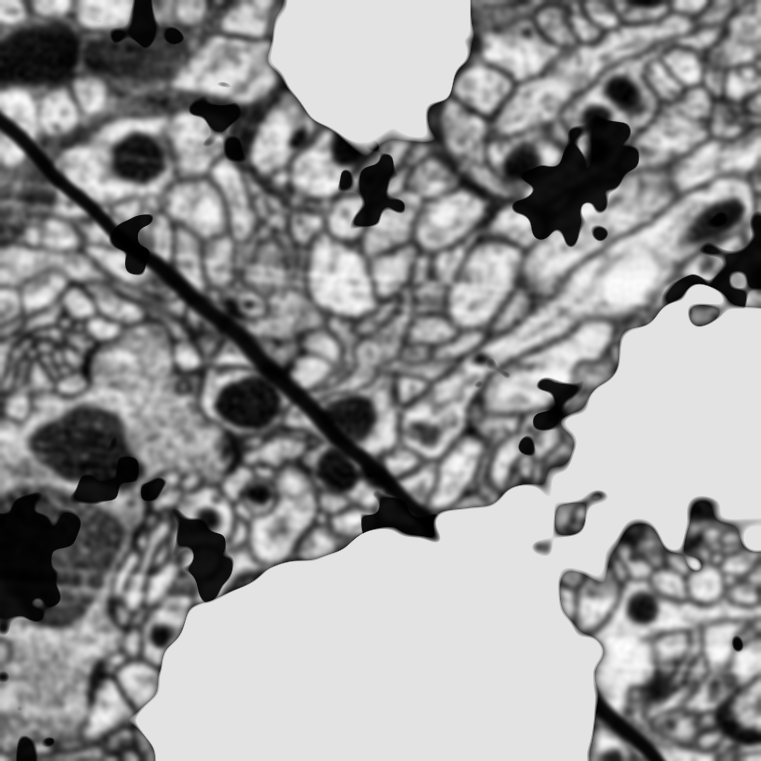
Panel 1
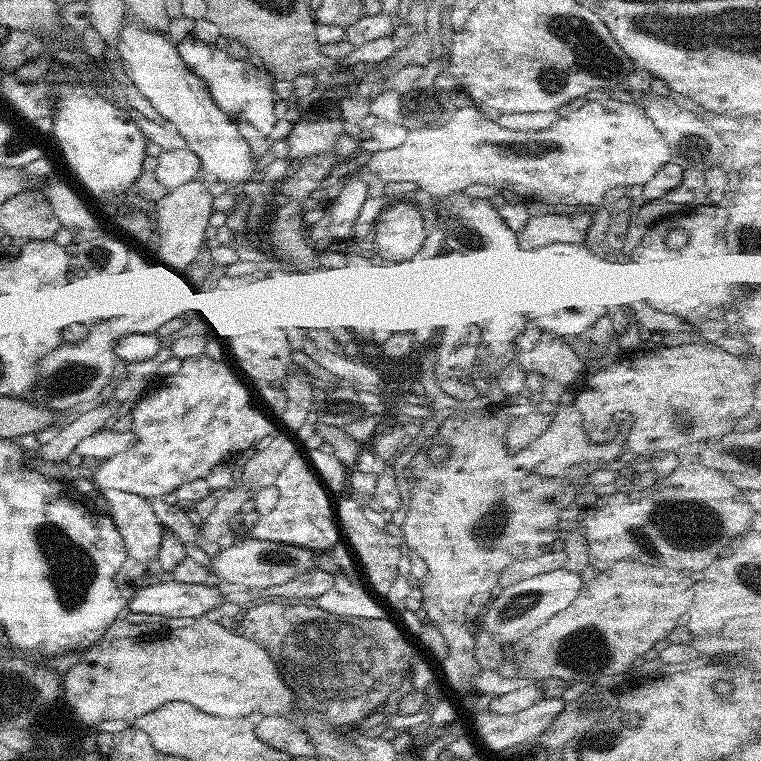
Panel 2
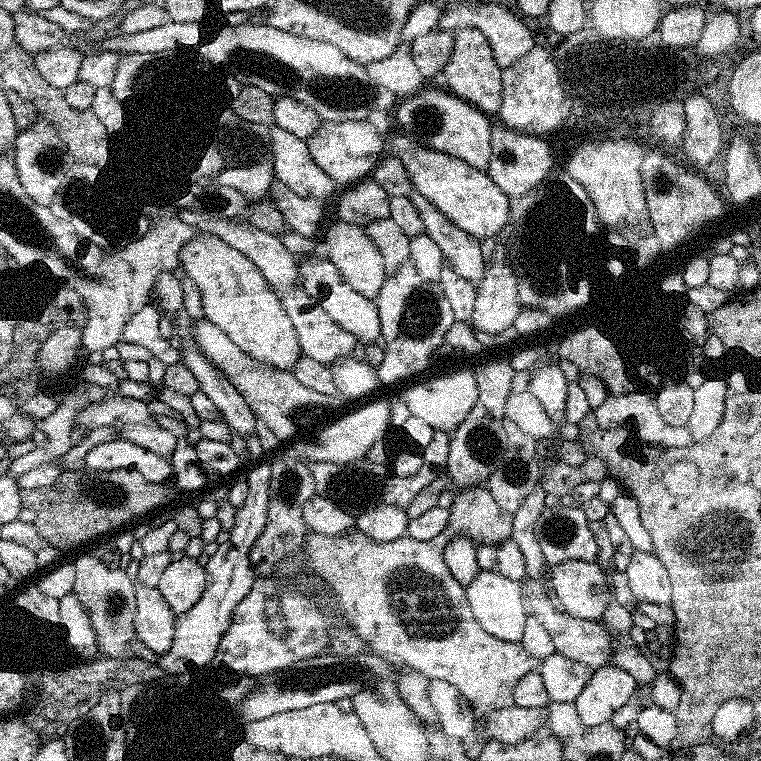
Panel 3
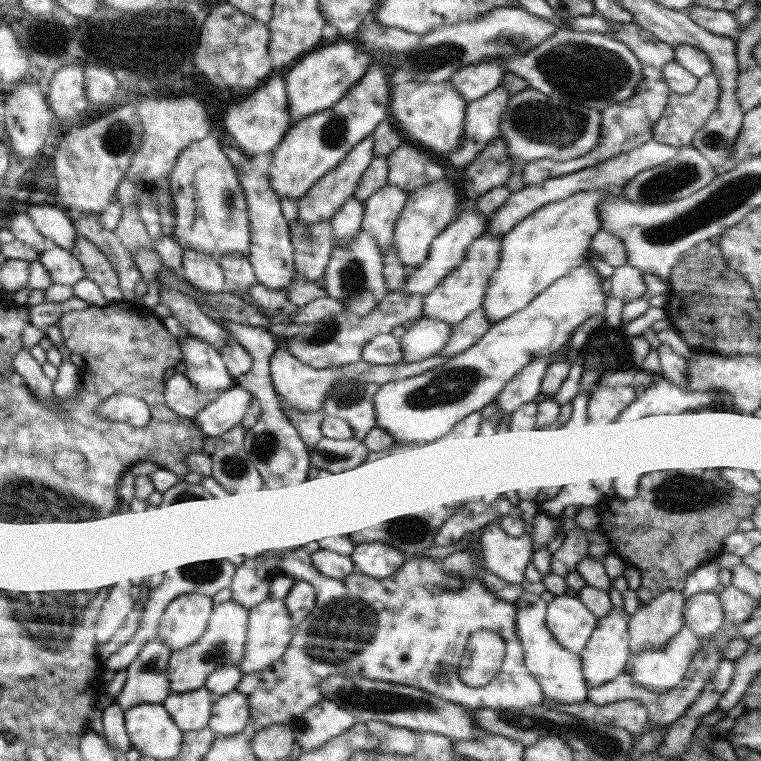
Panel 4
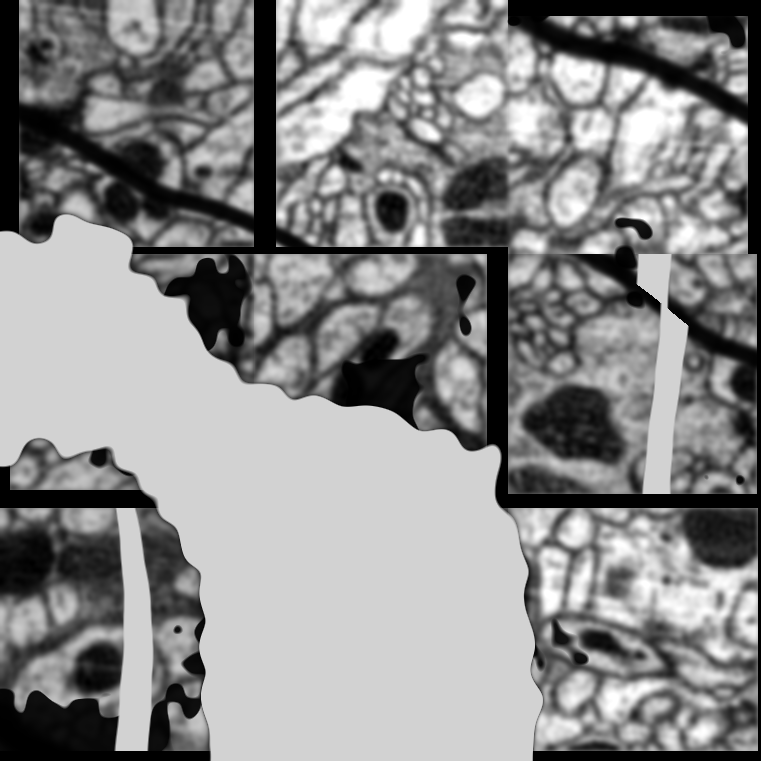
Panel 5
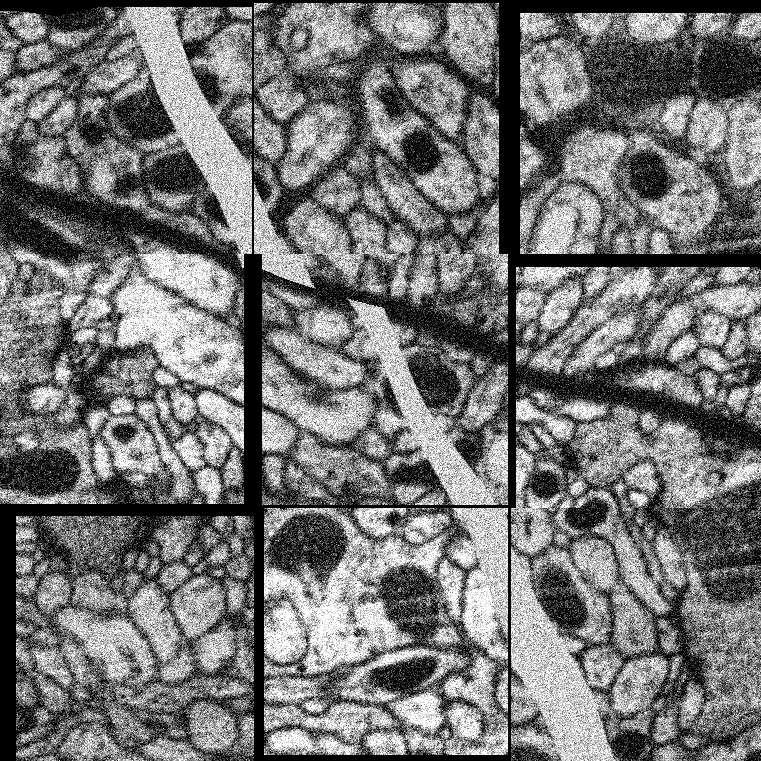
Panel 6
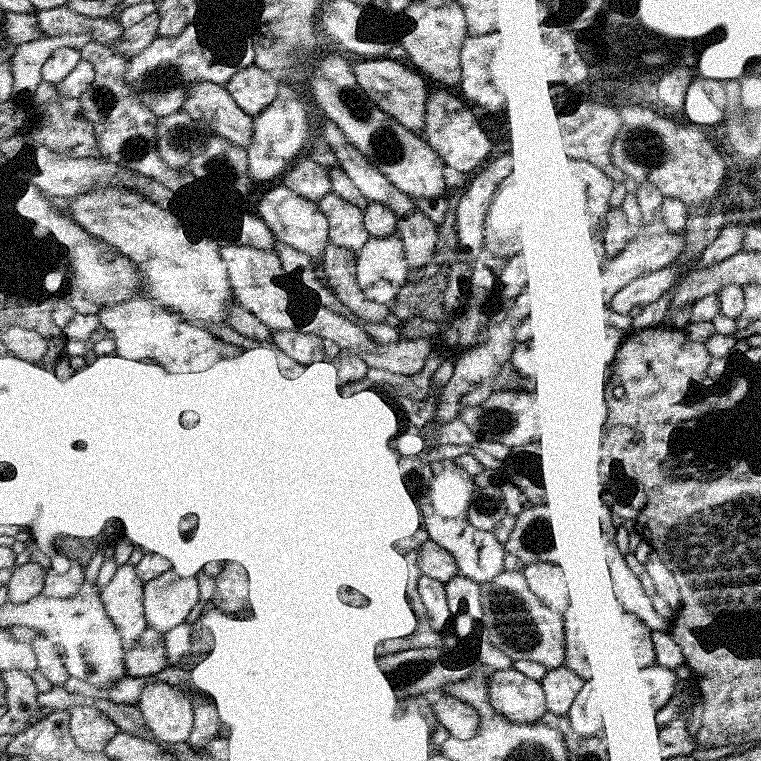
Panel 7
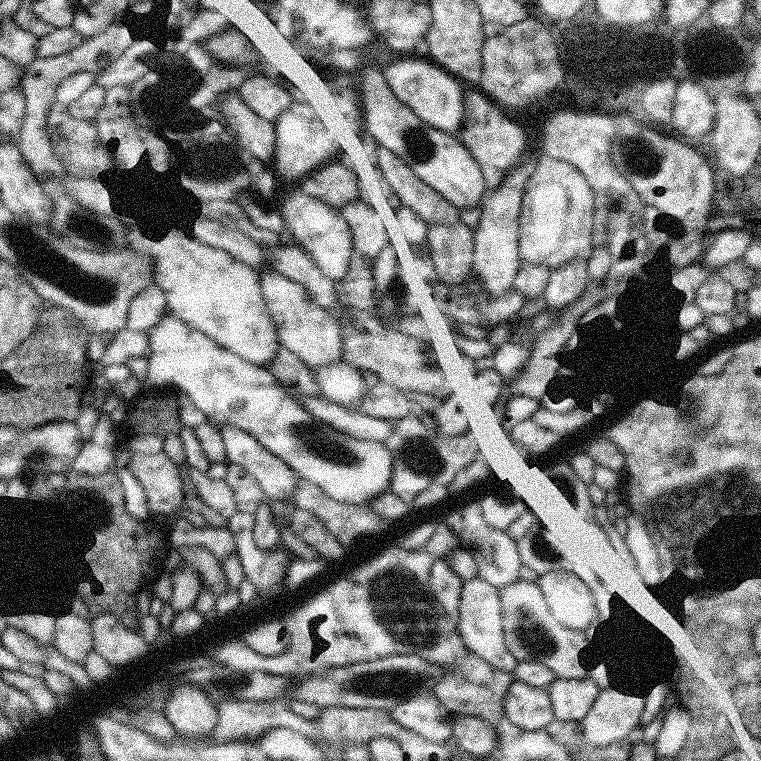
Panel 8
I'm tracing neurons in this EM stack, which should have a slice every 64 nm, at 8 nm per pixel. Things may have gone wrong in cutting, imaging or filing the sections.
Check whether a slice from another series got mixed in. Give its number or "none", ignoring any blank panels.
2

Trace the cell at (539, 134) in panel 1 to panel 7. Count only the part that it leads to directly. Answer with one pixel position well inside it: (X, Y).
(222, 163)

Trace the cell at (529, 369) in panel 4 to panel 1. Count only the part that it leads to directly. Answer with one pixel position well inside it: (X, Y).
(457, 467)

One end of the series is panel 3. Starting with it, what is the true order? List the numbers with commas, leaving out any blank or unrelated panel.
3, 4, 8, 6, 7, 5, 1

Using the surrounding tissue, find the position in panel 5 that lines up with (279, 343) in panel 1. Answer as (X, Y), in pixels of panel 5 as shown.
(76, 84)

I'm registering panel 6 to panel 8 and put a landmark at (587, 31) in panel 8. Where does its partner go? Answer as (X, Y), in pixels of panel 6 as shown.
(614, 50)

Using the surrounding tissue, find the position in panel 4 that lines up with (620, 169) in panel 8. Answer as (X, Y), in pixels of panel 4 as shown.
(143, 149)

